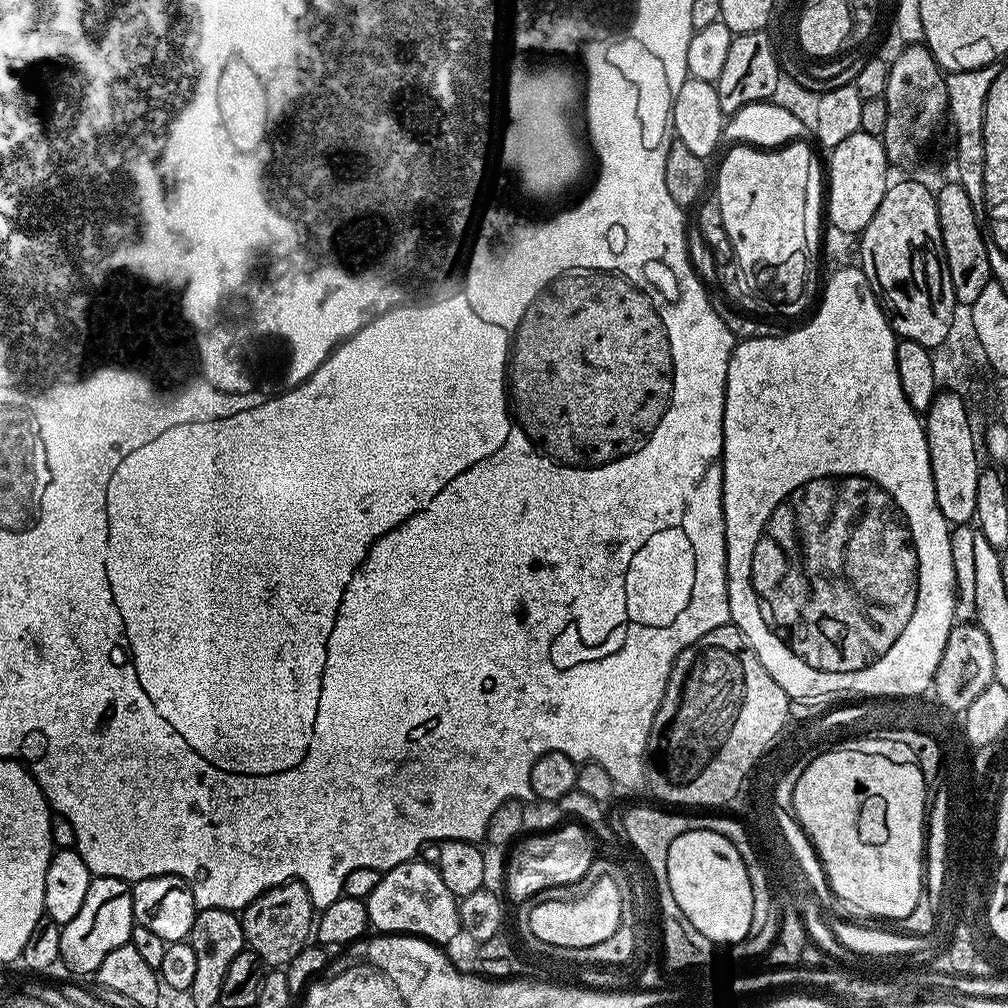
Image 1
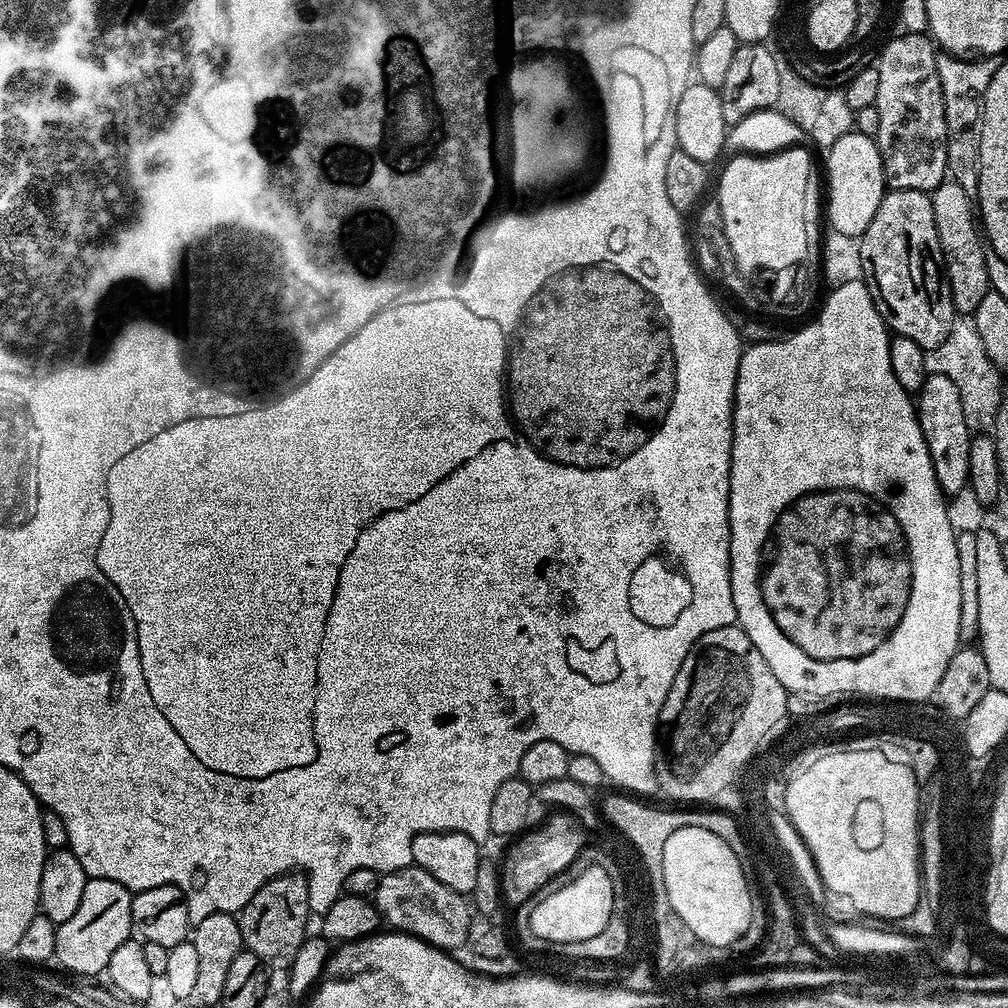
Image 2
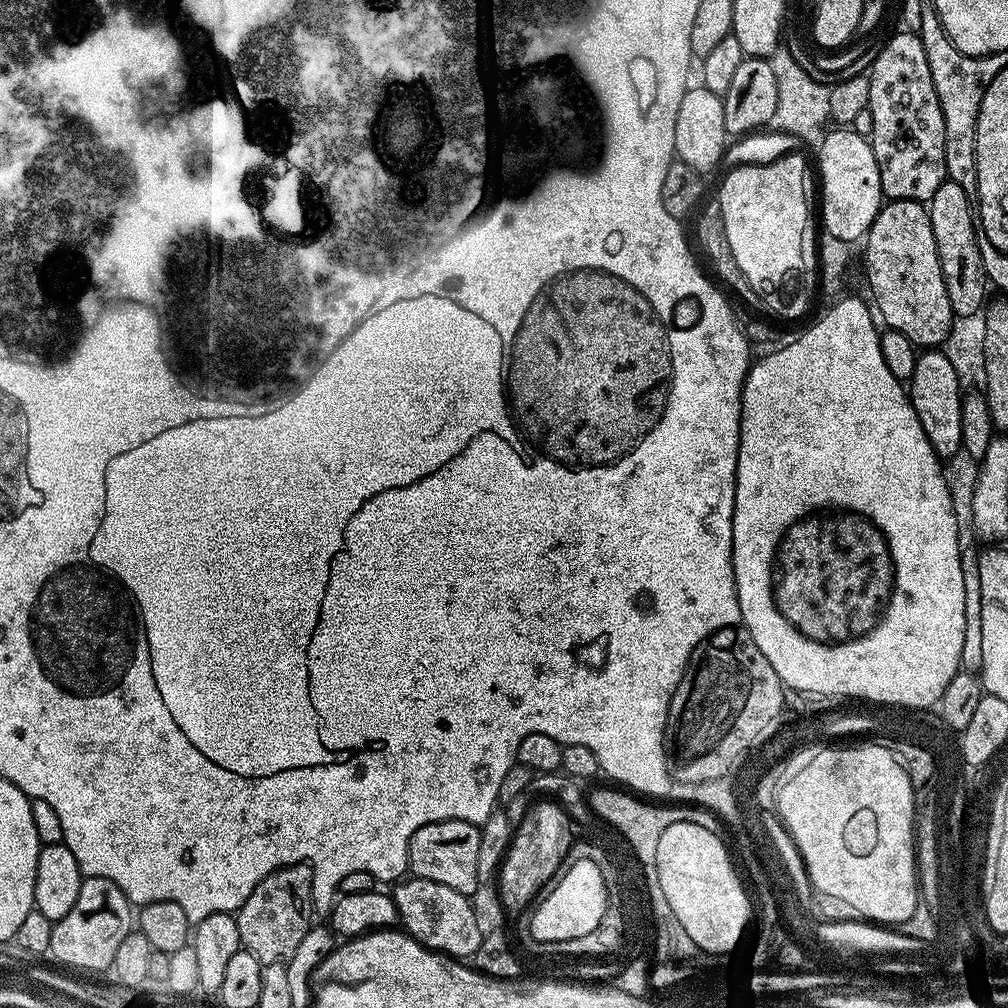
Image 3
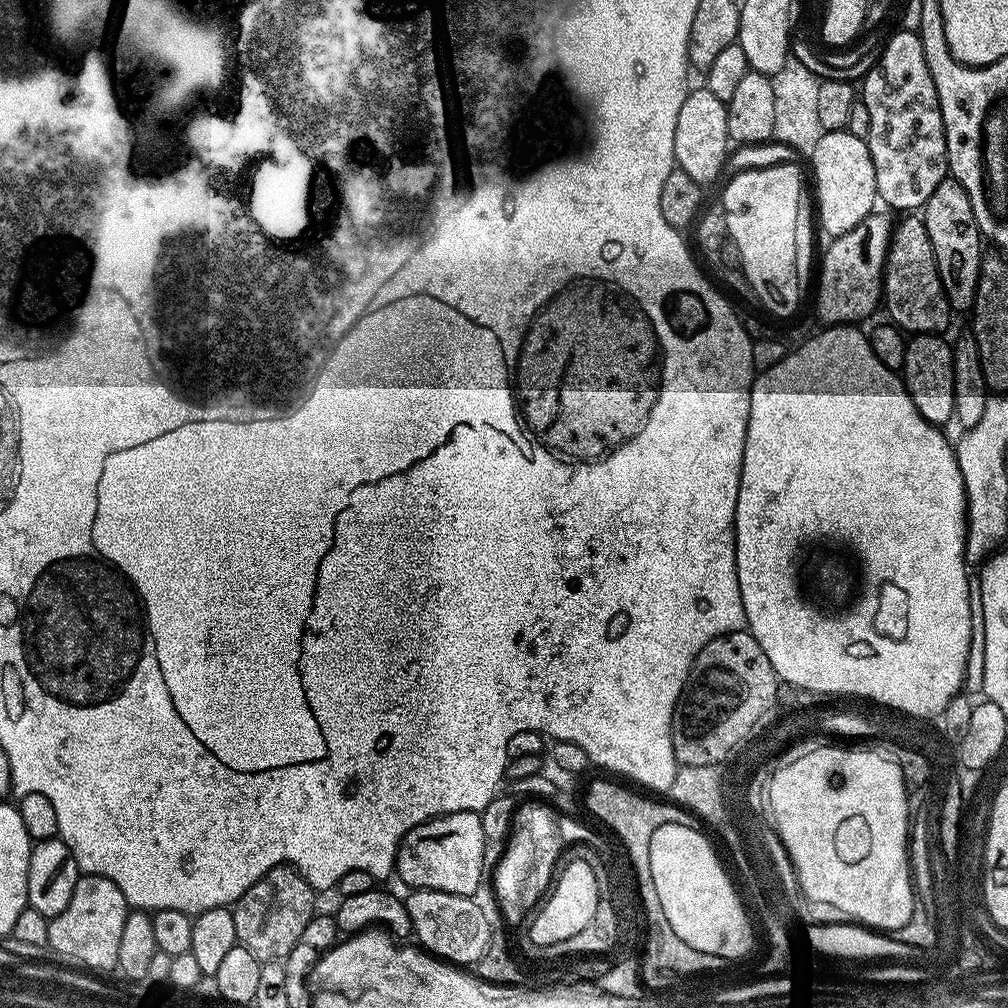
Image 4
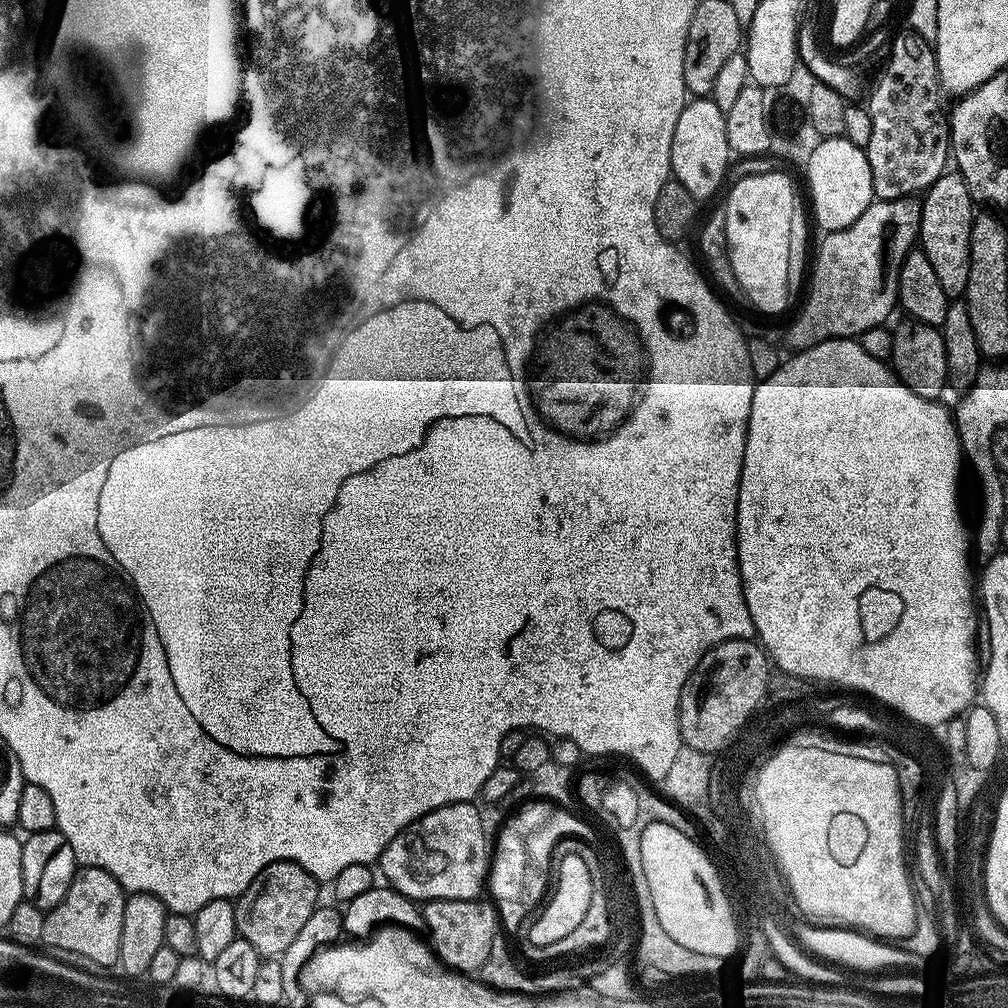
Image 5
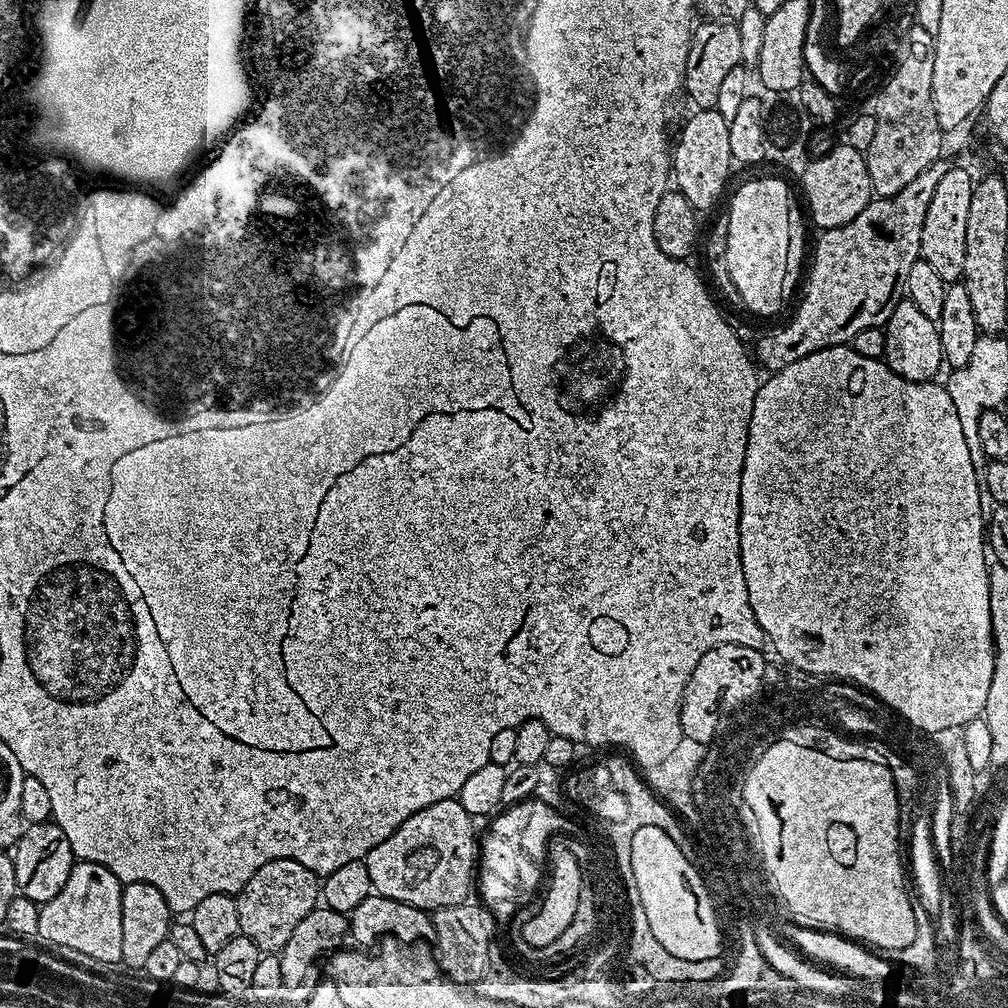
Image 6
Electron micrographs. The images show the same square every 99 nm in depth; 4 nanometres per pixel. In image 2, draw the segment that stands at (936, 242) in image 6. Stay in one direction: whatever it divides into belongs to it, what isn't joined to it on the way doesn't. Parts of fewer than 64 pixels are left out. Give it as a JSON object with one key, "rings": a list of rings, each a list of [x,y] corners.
{"rings":[[[951,178],[930,193],[934,210],[934,226],[938,230],[938,242],[944,255],[944,275],[948,289],[952,291],[952,305],[957,313],[971,313],[978,310],[989,287],[986,244],[978,227],[978,212],[974,198],[962,190]]]}

